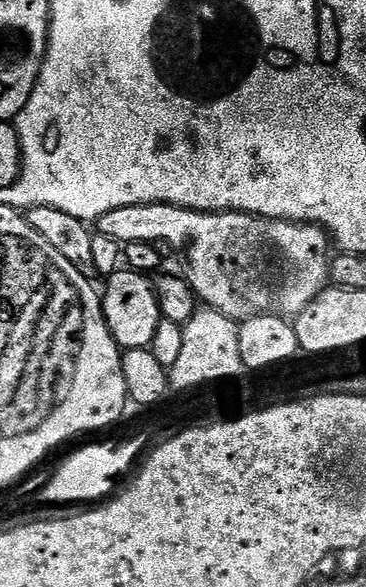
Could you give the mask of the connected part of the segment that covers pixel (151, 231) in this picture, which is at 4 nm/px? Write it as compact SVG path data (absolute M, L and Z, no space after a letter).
M152 203L150 205L126 205L122 209L114 209L106 213L102 218L95 220L95 230L106 237L114 237L122 245L125 243L169 243L174 250L180 254L180 259L184 262L182 275L192 287L193 293L201 304L216 310L220 314L235 320L243 321L250 317L259 315L278 315L281 317L295 317L301 315L322 292L329 286L332 273L332 259L328 255L328 243L330 247L330 235L323 227L318 227L310 223L291 223L285 219L267 219L261 215L248 215L245 211L191 211L185 207L172 207L168 203Z

